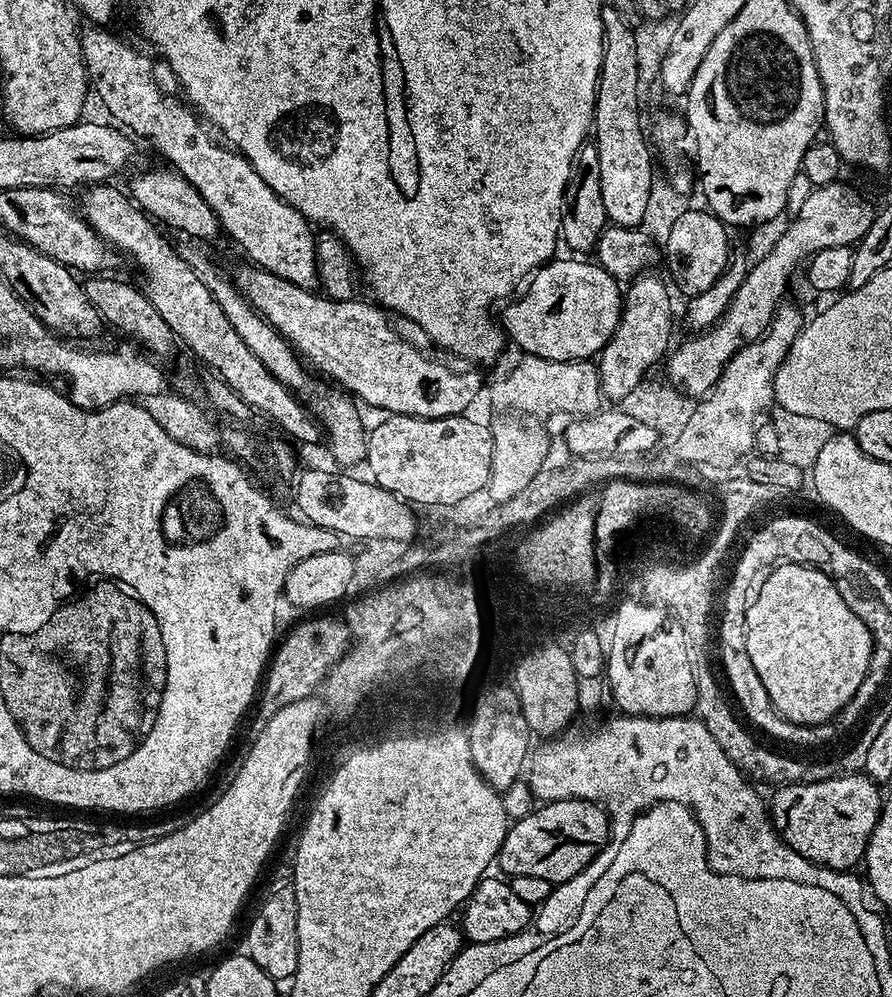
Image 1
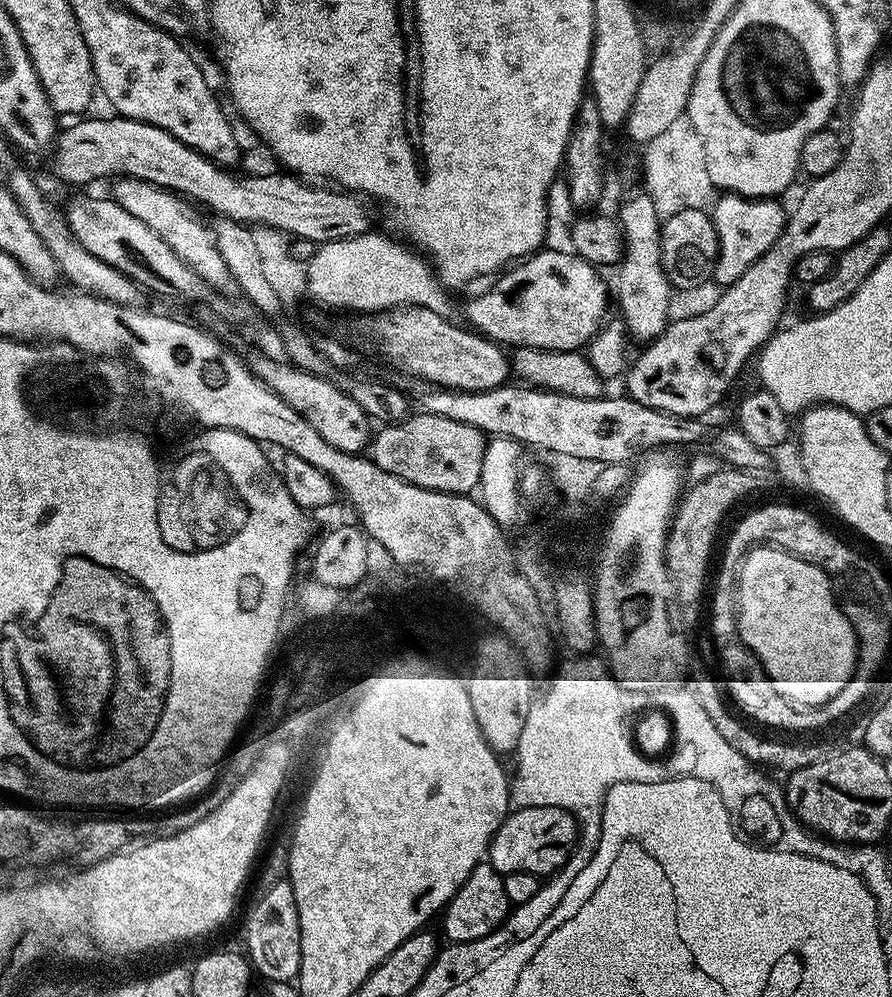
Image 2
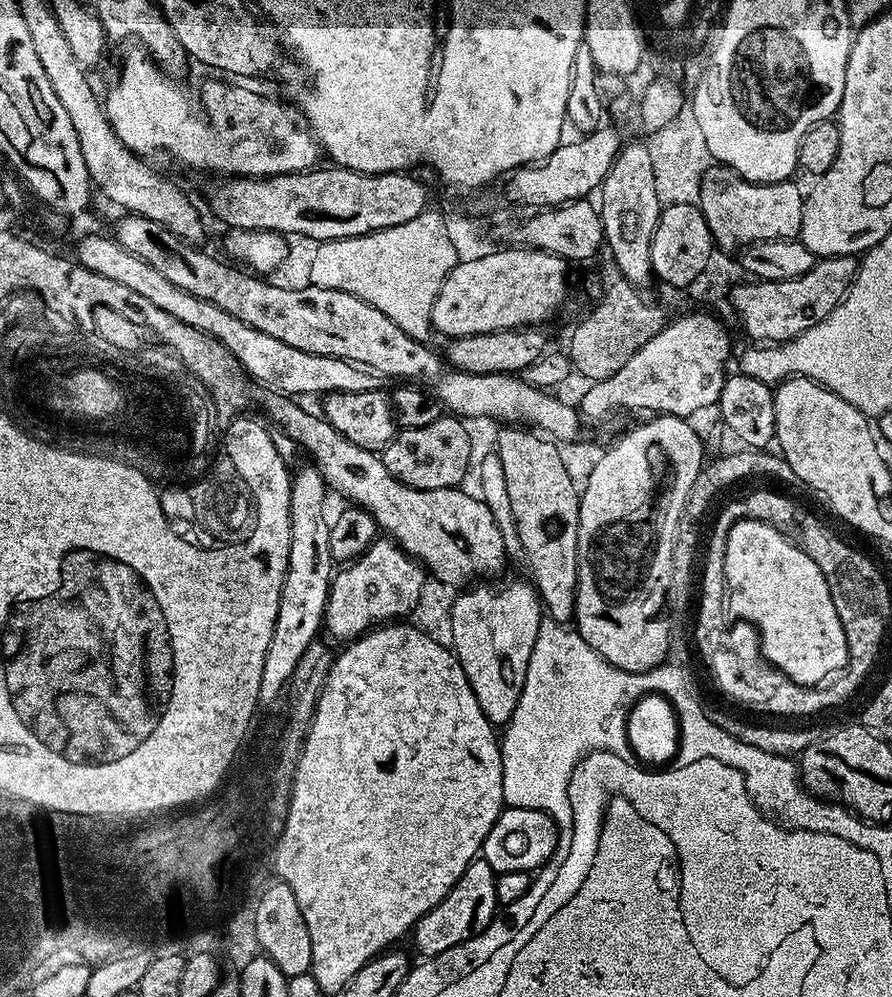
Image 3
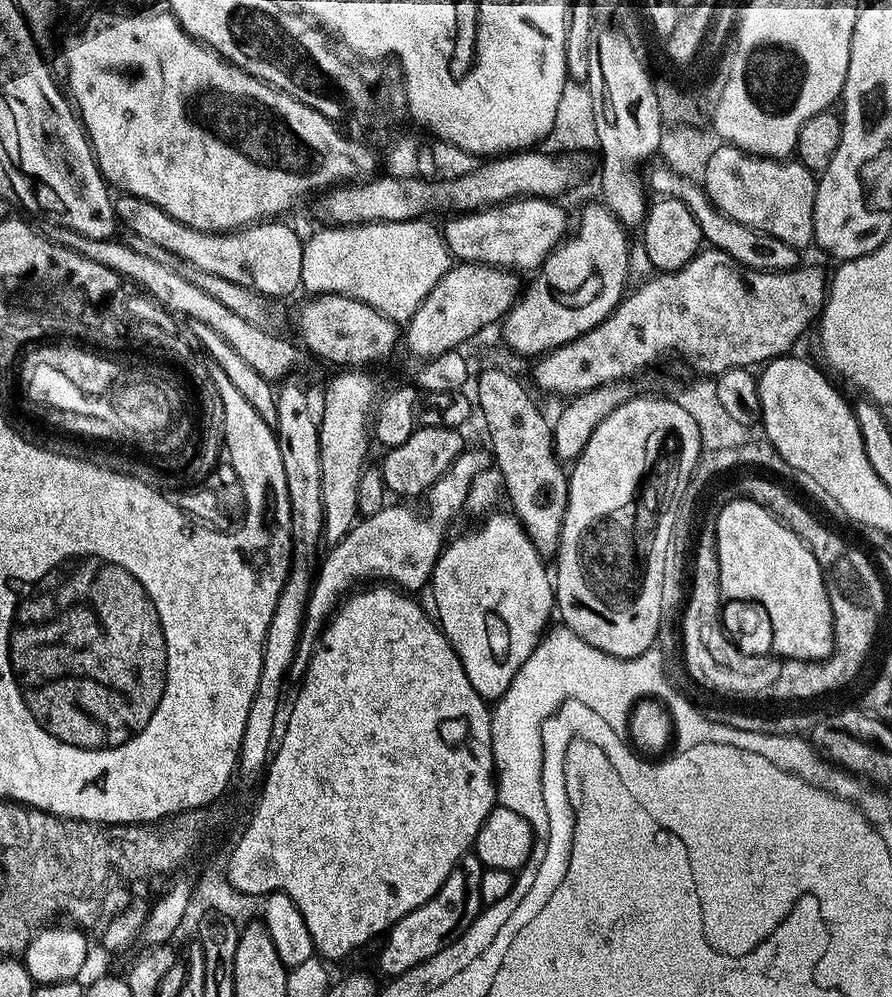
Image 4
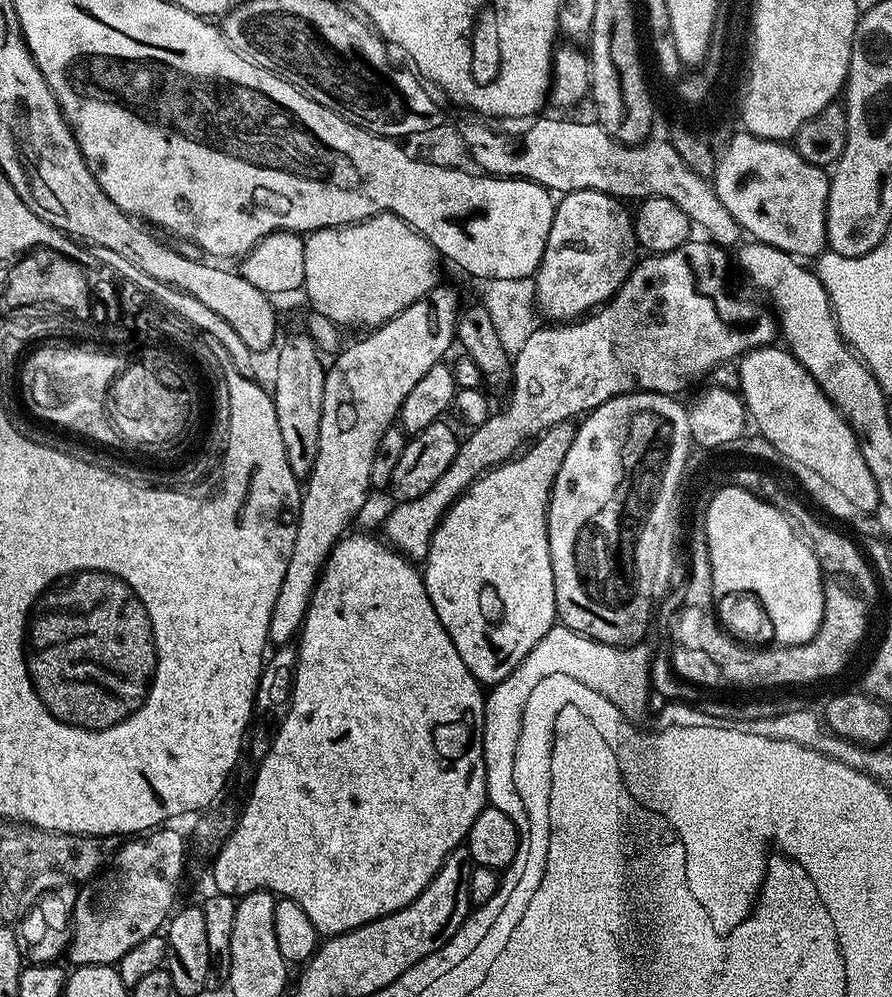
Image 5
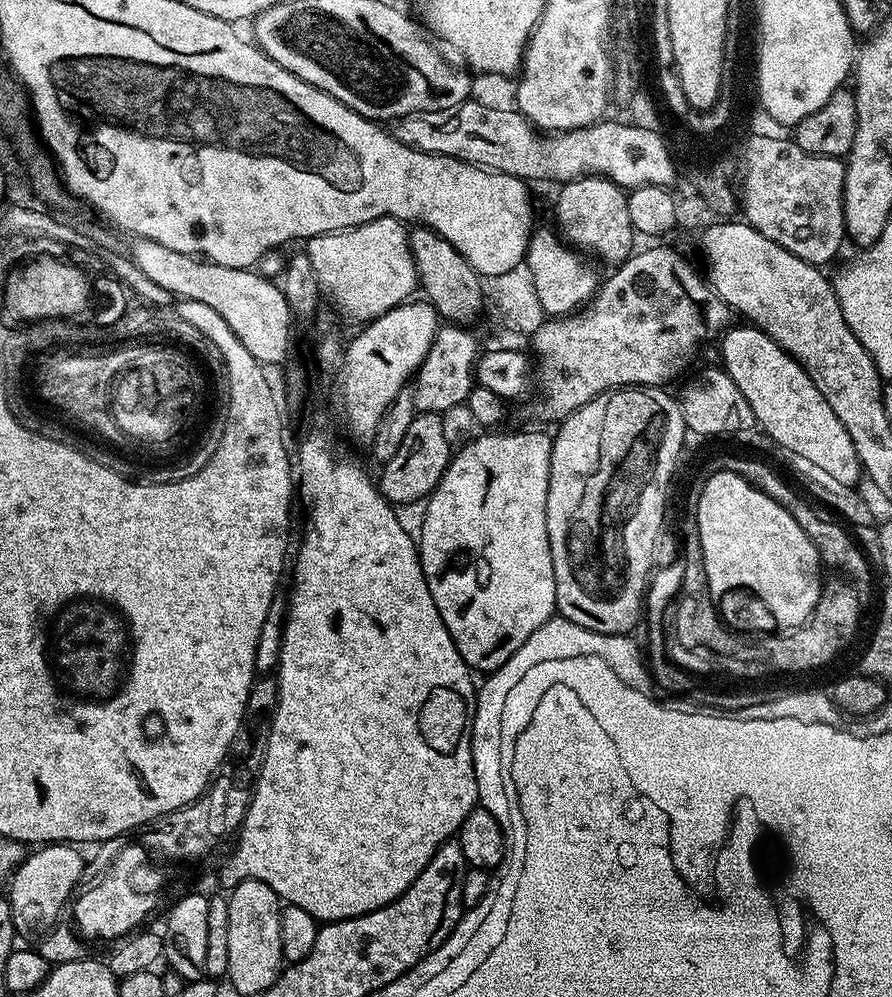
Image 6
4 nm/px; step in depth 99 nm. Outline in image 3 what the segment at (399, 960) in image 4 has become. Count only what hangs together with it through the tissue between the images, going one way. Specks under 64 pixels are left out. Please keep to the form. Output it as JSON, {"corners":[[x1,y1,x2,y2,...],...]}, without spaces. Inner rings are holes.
{"corners":[[477,858,466,866,462,878,430,910,410,933,410,940,416,943,416,948,421,953,421,957,437,956,442,954,450,946,458,946,466,942,470,937,476,936,490,921,495,920,498,915,498,905,496,903,496,877,498,873,483,858]]}

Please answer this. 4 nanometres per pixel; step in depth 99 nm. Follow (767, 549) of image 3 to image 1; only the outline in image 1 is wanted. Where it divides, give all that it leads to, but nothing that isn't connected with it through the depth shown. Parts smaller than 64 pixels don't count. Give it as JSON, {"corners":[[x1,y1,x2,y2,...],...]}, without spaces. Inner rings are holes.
{"corners":[[781,563,765,575,756,600,749,603,744,633,750,662,754,662,770,702,781,716,795,724,827,724,854,698,870,666,872,639,870,630,862,626,862,618,842,602,842,594,838,594,831,576,800,563]]}

